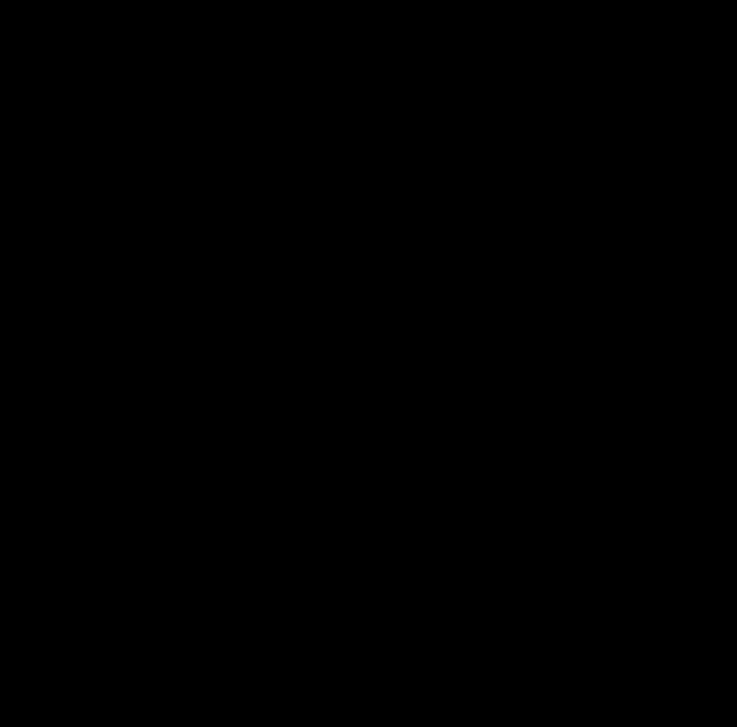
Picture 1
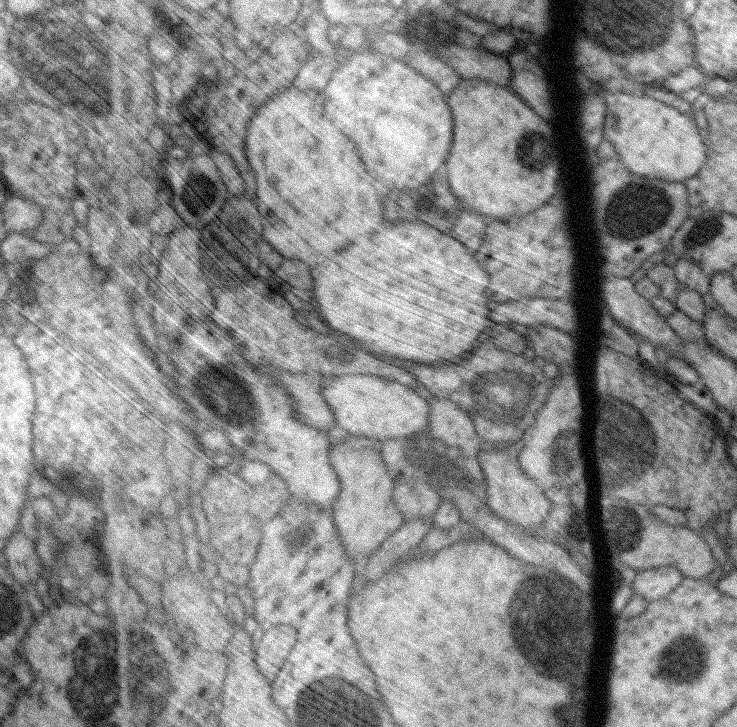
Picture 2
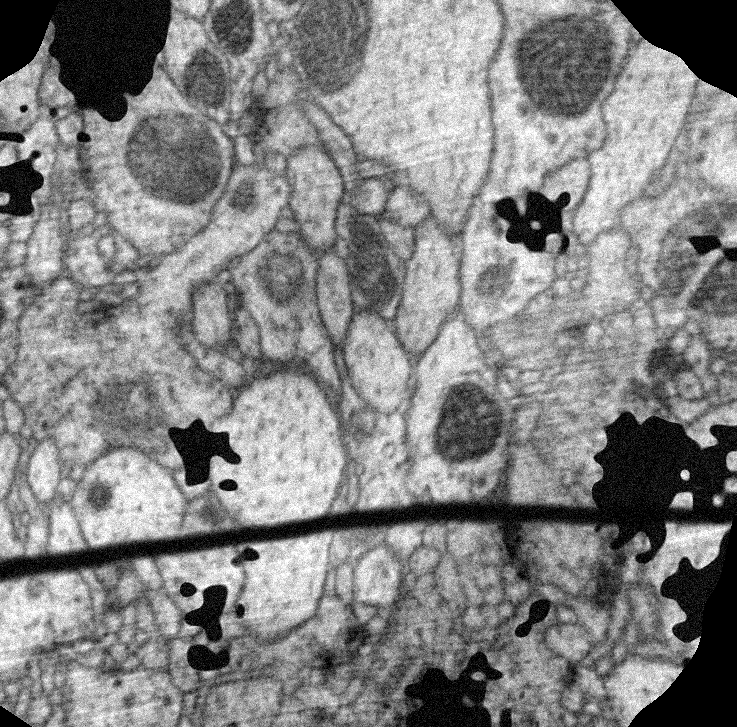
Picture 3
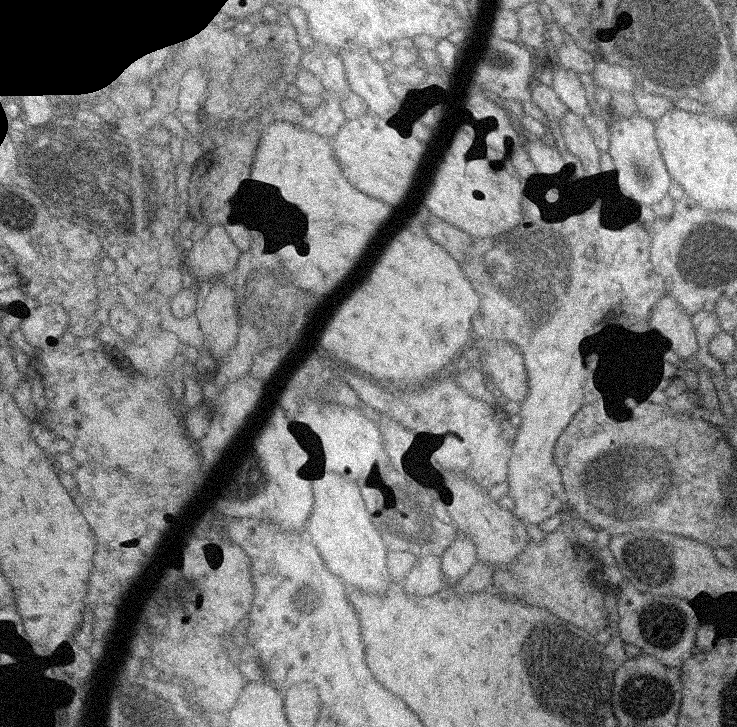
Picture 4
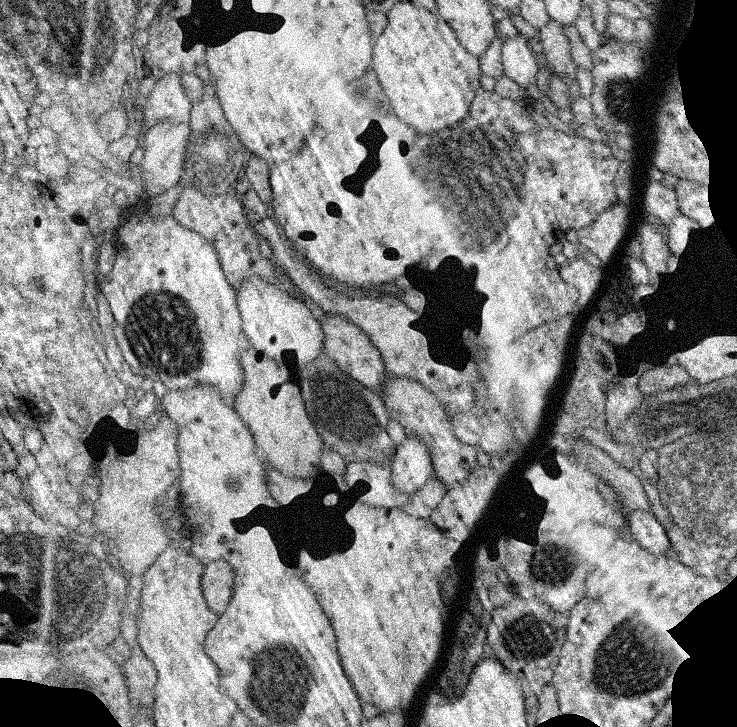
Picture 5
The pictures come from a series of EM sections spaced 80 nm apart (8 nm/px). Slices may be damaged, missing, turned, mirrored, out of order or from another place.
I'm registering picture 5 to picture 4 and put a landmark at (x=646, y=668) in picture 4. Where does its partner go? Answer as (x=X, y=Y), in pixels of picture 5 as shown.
(x=527, y=608)

